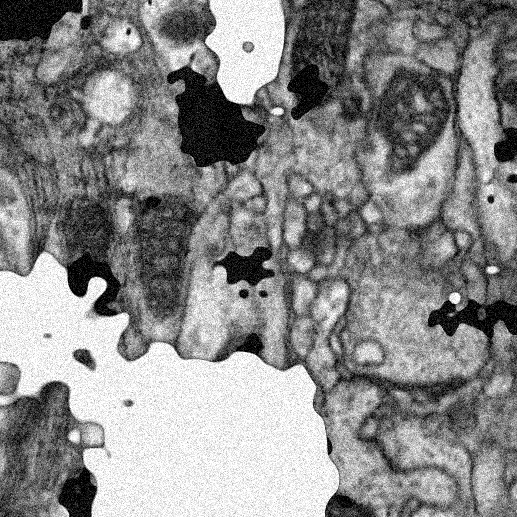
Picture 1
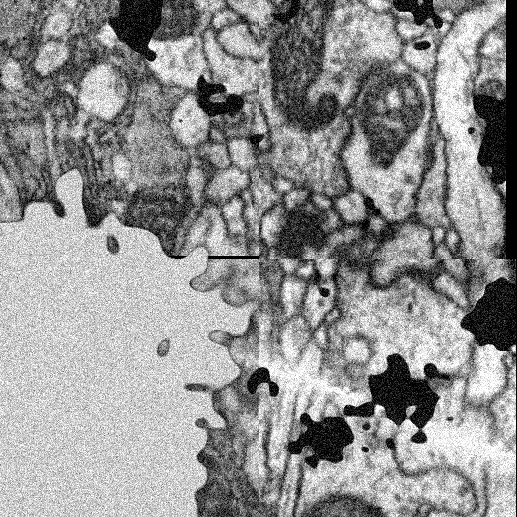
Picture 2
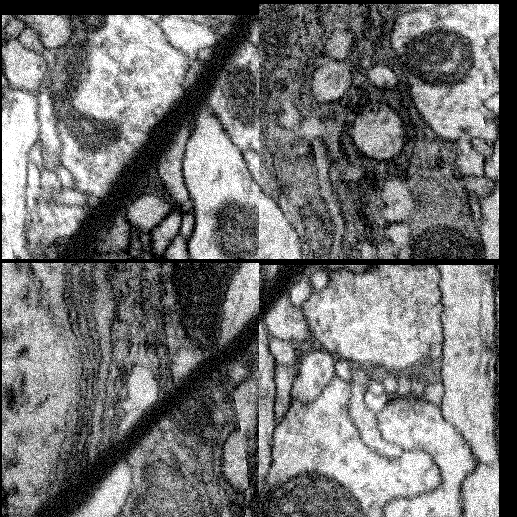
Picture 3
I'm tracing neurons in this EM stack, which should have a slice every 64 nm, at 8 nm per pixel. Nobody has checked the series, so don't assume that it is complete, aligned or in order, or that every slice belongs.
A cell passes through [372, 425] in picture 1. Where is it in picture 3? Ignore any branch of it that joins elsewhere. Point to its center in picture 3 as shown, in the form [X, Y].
[375, 402]

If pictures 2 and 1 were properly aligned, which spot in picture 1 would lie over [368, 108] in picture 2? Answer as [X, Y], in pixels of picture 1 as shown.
[392, 112]

